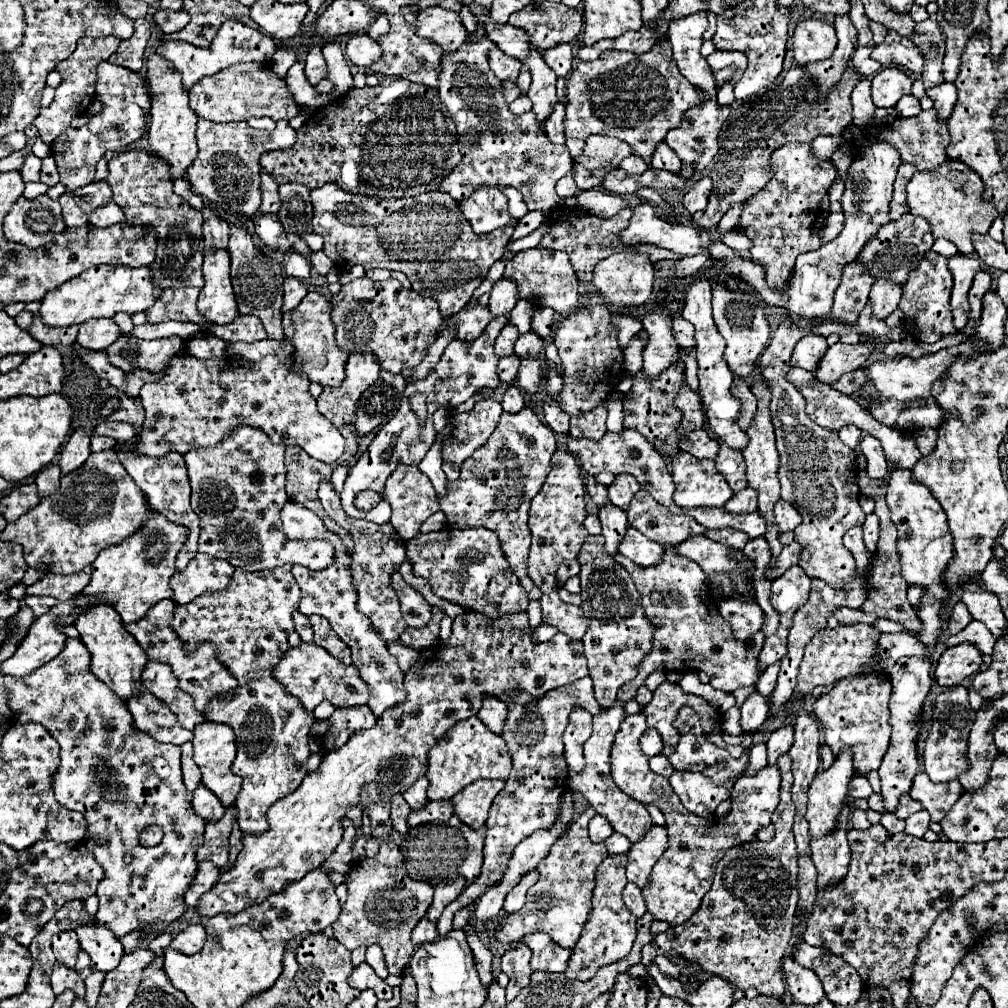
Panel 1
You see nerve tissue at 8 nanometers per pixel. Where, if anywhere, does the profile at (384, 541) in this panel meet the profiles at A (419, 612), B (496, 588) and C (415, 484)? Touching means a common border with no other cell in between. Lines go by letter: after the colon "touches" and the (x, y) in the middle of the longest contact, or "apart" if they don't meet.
A: touches (398, 599)
B: touches (405, 548)
C: touches (395, 530)

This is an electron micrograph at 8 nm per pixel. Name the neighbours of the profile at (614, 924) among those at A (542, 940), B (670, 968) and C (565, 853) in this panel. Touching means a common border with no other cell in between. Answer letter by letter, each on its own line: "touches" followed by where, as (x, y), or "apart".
A: touches (567, 961)
B: apart
C: touches (590, 902)

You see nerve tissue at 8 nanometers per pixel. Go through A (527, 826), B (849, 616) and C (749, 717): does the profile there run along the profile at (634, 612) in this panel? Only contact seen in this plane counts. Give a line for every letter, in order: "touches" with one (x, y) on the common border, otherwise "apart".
A: touches (593, 691)
B: apart
C: apart

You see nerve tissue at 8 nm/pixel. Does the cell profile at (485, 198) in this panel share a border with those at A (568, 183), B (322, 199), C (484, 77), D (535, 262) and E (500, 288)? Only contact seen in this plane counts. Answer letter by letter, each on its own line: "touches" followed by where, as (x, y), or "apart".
A: apart
B: touches (471, 226)
C: touches (477, 189)
D: apart
E: apart

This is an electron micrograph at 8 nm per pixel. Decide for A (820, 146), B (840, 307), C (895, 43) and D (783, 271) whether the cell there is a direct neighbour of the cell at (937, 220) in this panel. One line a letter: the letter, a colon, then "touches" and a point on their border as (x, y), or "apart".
A: apart
B: apart
C: apart
D: apart

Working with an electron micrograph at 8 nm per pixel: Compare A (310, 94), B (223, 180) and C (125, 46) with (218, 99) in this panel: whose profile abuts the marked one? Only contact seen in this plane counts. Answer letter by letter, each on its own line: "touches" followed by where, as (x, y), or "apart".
A: touches (289, 94)
B: touches (219, 122)
C: apart

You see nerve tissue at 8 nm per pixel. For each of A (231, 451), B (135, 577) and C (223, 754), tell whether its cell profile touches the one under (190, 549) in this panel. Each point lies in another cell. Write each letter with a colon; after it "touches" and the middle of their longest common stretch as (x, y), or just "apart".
A: touches (190, 503)
B: touches (178, 524)
C: apart

